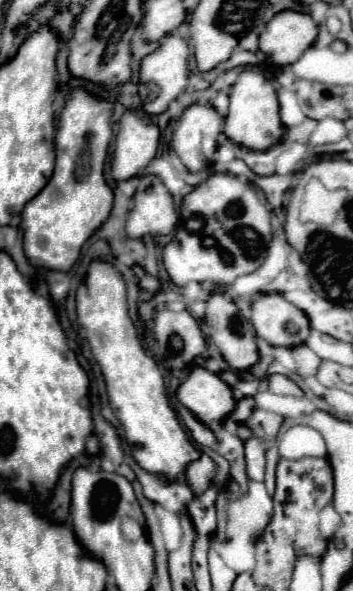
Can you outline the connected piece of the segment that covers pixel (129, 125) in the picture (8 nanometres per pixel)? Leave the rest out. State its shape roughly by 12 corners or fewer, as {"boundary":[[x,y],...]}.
{"boundary":[[126,111],[112,177],[136,177],[156,155],[160,129]]}

